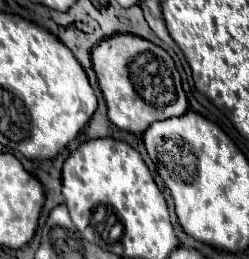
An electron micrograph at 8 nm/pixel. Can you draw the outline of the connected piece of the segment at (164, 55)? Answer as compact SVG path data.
M112 34L94 46L90 58L108 104L108 118L120 130L140 136L156 120L186 114L188 100L182 90L180 74L174 70L170 54L160 46L136 34Z

